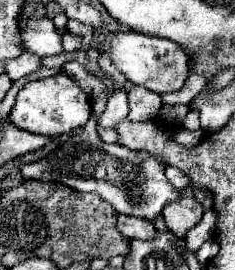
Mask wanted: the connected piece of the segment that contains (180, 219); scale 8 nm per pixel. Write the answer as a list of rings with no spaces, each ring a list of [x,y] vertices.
[[[184,187],[178,193],[182,195],[182,199],[176,199],[174,203],[166,203],[162,217],[170,227],[170,231],[182,239],[186,231],[202,219],[202,205],[196,201],[192,187]]]

